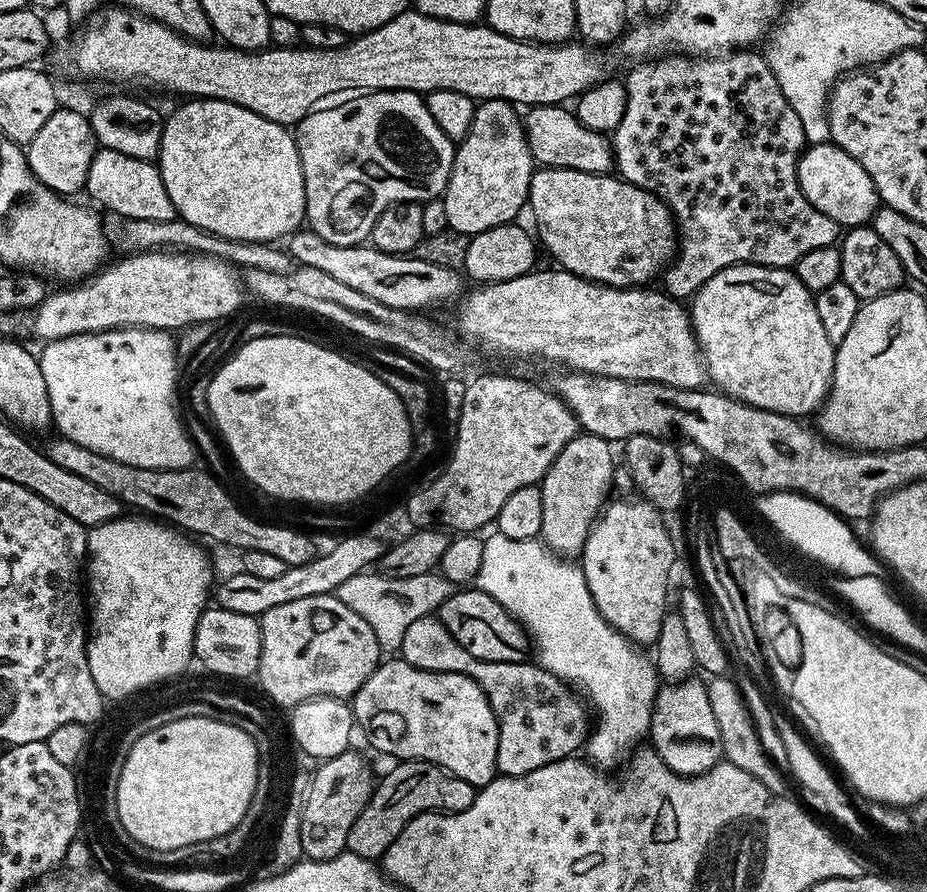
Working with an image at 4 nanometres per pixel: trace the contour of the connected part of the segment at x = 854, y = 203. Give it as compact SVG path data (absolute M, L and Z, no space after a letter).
M831 142L805 147L798 162L798 182L808 201L845 229L867 225L882 204L870 174L866 174L846 150Z

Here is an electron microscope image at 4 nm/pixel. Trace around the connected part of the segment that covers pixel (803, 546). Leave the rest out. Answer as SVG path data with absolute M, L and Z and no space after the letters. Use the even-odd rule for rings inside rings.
M796 492L759 493L754 499L757 512L804 555L834 569L844 577L883 575L883 563L856 540L853 528L843 517L816 500Z

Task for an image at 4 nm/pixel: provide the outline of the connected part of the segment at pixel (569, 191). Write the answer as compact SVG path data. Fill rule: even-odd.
M537 167L532 173L532 181L528 187L527 207L532 208L532 216L536 219L535 235L539 243L557 260L559 267L565 272L572 272L580 276L583 280L591 280L594 284L609 284L611 288L639 288L651 285L652 279L659 277L664 269L668 267L673 256L678 251L678 237L676 234L676 221L672 218L672 211L664 205L664 201L659 200L654 194L642 190L633 184L627 184L616 174L590 174L582 170L566 170L565 168Z

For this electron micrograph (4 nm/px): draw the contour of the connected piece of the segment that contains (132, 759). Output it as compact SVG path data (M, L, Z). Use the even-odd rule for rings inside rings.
M214 717L179 718L138 738L124 757L114 812L130 838L154 850L220 840L246 816L255 796L260 755L254 738Z

